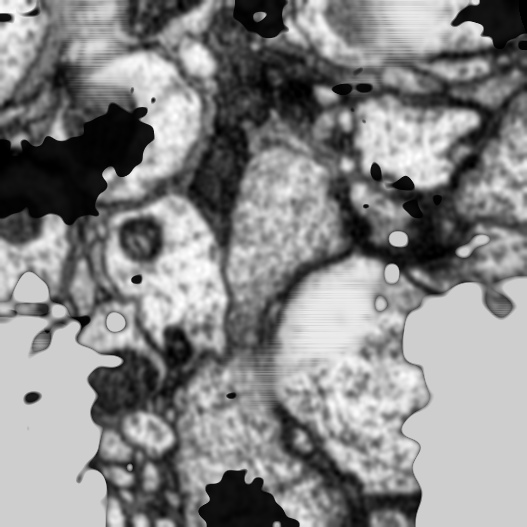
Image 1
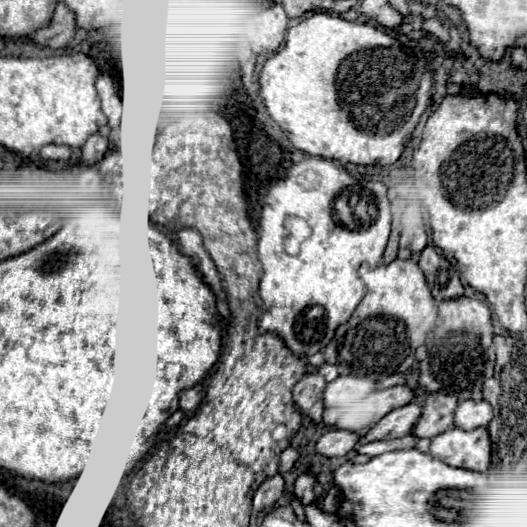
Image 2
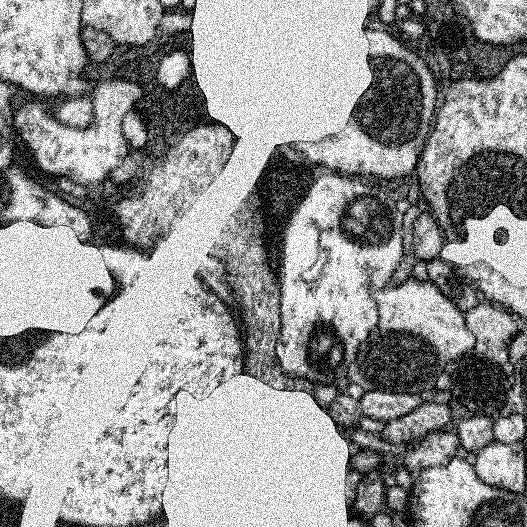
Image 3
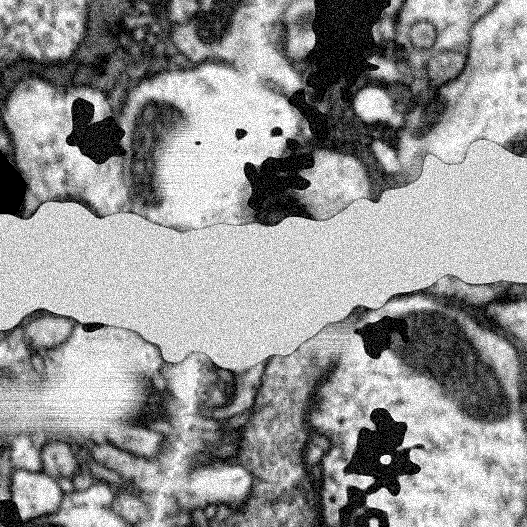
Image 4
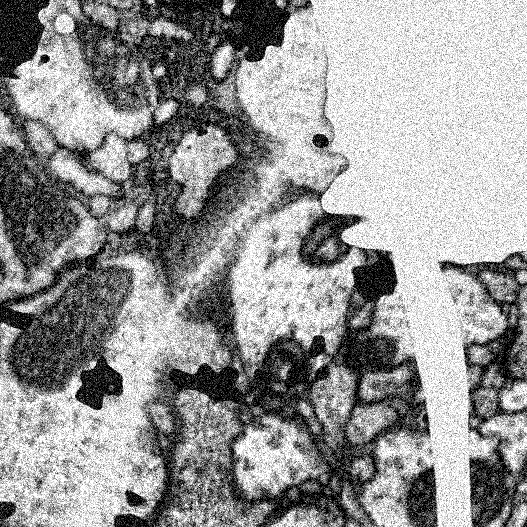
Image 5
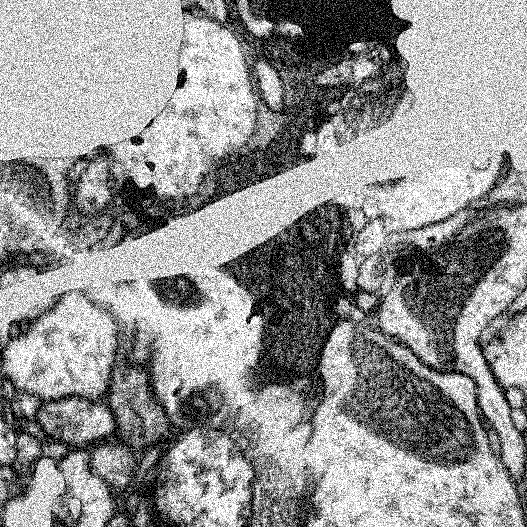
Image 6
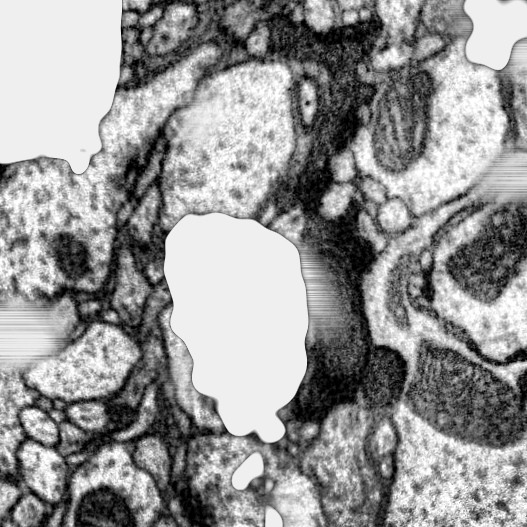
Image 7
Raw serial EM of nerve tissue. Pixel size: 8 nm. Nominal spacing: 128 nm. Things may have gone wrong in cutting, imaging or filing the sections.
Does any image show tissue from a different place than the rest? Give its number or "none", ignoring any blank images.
none

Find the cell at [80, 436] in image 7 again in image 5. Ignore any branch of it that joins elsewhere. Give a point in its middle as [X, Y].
[486, 400]

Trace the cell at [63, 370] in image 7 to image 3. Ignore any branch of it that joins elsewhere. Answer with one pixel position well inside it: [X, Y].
[419, 329]

